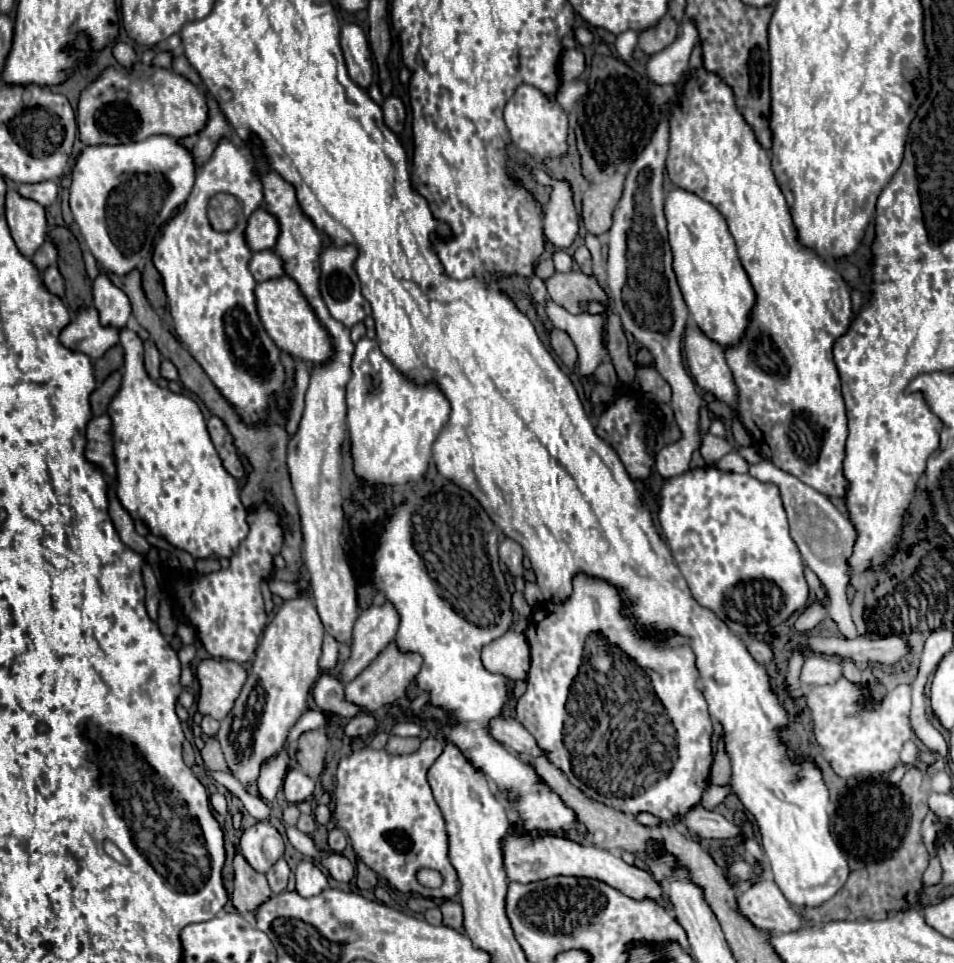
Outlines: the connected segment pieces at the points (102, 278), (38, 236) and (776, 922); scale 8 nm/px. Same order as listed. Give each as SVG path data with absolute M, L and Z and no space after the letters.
M100 271L100 275L94 279L94 307L100 313L100 323L108 327L126 327L130 315L132 315L132 305L128 295L118 289L106 273Z
M10 189L6 193L6 219L18 249L26 257L32 257L48 235L44 207Z
M760 879L738 895L736 911L762 931L782 933L804 925L798 911L794 911L772 879Z

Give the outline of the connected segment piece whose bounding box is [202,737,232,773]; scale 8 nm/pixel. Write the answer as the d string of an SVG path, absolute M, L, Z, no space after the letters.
M210 737L206 739L206 745L202 749L202 759L204 759L204 765L210 769L210 771L224 771L224 773L232 773L226 759L224 759L224 753L220 749L220 743L218 739Z

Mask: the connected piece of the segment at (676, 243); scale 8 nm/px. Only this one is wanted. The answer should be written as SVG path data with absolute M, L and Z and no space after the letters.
M682 189L670 191L664 213L668 219L668 237L674 253L674 271L678 275L678 285L682 287L692 321L724 351L738 345L750 325L756 293L738 261L736 243L724 217L714 205Z

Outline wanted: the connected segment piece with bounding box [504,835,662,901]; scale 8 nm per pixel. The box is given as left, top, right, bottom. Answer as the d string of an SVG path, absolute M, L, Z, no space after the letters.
M508 835L504 843L504 865L508 873L508 881L532 883L542 881L556 875L572 875L572 877L592 877L612 885L632 899L662 899L662 891L658 891L658 883L650 879L648 871L626 865L620 855L598 849L594 845L578 845L570 839L562 837L532 837L532 835Z

